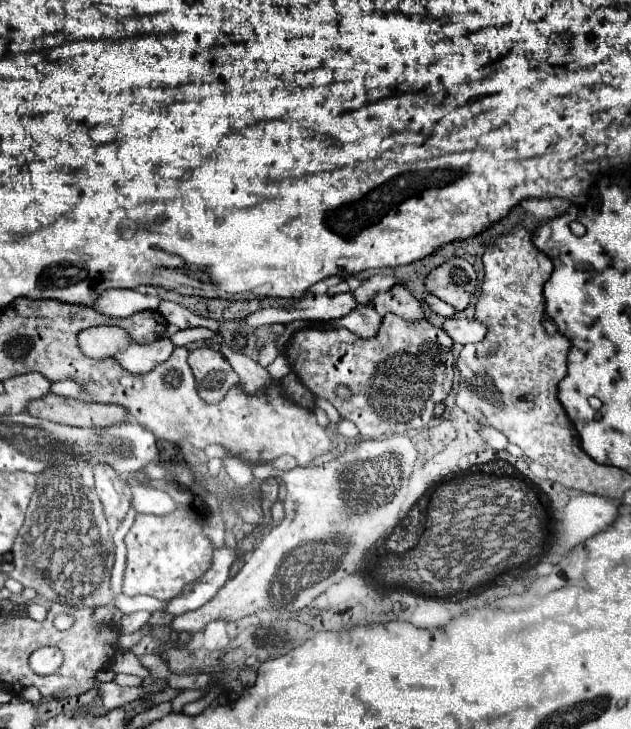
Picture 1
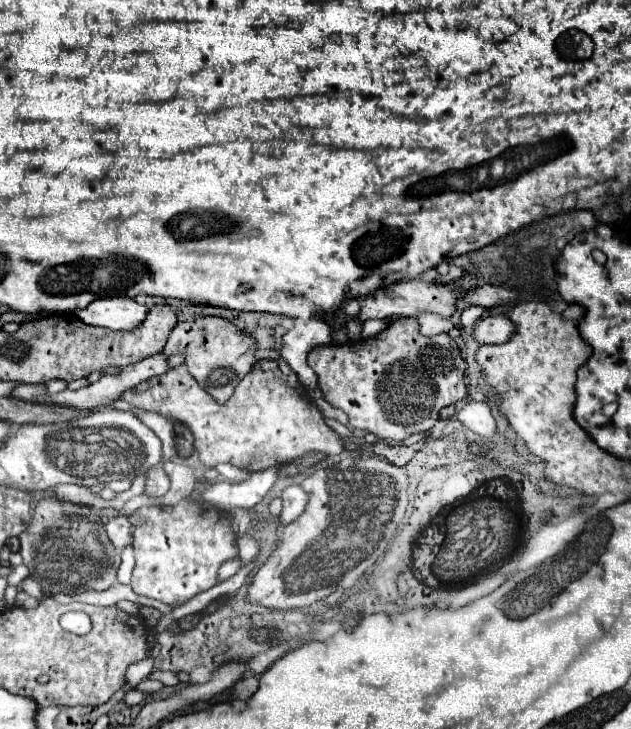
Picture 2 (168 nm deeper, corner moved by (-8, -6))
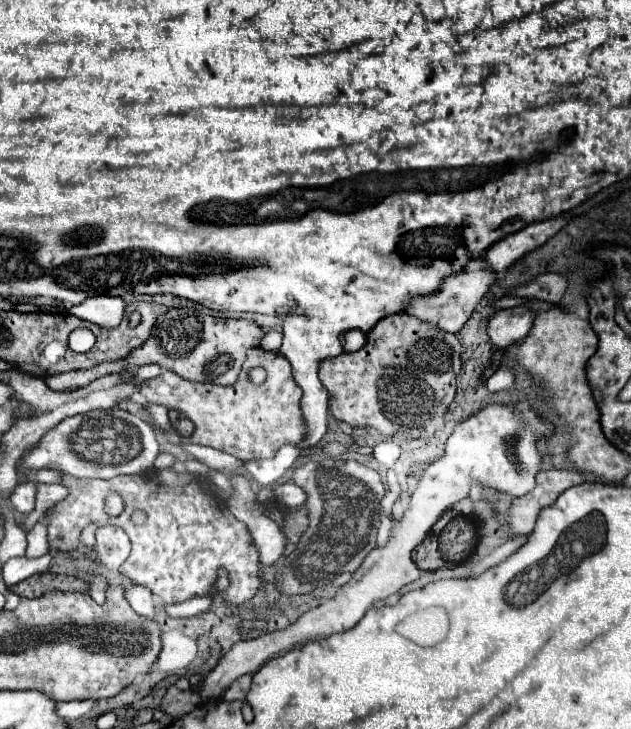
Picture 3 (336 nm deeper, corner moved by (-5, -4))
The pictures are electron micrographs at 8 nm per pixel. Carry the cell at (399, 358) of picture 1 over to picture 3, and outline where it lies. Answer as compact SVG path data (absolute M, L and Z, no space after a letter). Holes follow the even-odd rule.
M398 313L378 321L360 351L322 361L318 377L330 393L330 411L336 419L356 429L374 429L384 437L434 435L444 427L444 413L456 395L460 355L456 335Z

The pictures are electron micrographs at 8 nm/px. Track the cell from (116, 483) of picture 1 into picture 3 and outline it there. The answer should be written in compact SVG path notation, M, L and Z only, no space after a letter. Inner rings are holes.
M104 525L96 531L94 551L96 551L96 559L106 569L116 571L122 565L122 561L126 561L126 557L130 553L130 539L126 537L124 529Z

